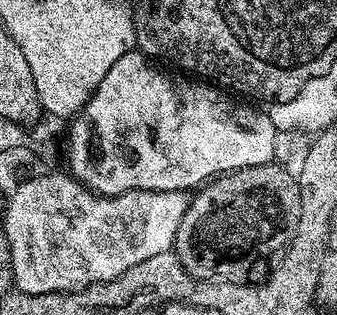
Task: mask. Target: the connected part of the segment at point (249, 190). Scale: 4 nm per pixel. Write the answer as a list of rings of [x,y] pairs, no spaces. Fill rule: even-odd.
[[[274,161],[244,167],[216,176],[190,198],[187,213],[183,213],[183,221],[173,237],[172,250],[176,251],[183,269],[187,269],[191,277],[222,279],[228,283],[251,283],[266,274],[267,266],[261,260],[261,255],[268,251],[280,252],[288,244],[299,225],[301,212],[301,190],[294,172],[284,171],[279,163]]]

